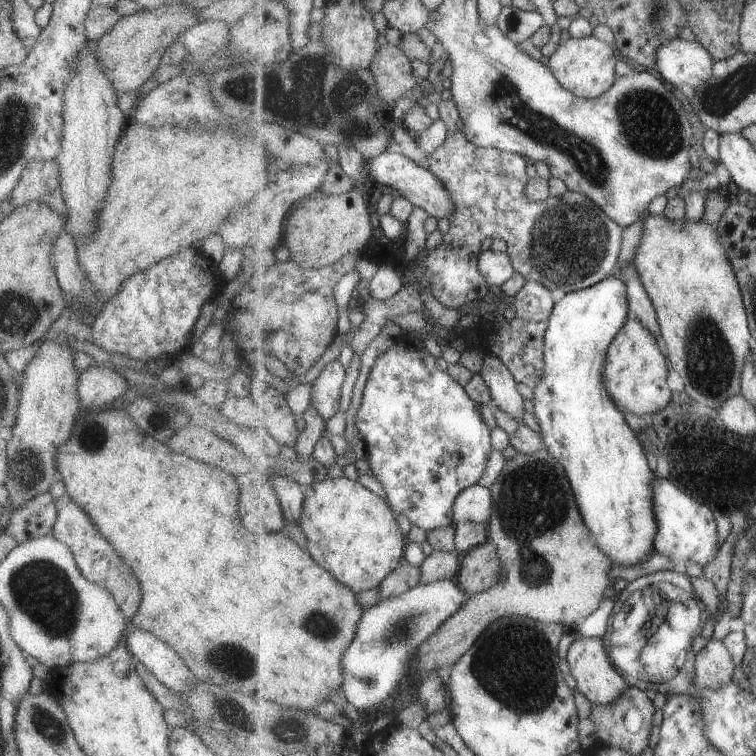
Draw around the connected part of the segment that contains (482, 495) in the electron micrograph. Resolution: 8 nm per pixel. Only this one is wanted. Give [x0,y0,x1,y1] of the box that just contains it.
[454,484,493,524]

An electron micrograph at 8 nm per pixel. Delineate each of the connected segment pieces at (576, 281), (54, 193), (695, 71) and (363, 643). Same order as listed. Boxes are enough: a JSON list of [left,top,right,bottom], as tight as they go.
[[404,99,623,310],[11,159,66,220],[654,38,714,90],[342,579,469,711]]

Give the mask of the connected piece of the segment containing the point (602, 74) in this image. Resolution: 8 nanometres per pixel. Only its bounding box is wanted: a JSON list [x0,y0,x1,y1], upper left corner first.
[548,35,618,98]

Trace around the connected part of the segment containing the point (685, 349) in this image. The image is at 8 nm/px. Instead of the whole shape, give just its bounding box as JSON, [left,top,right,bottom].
[633,214,754,414]

